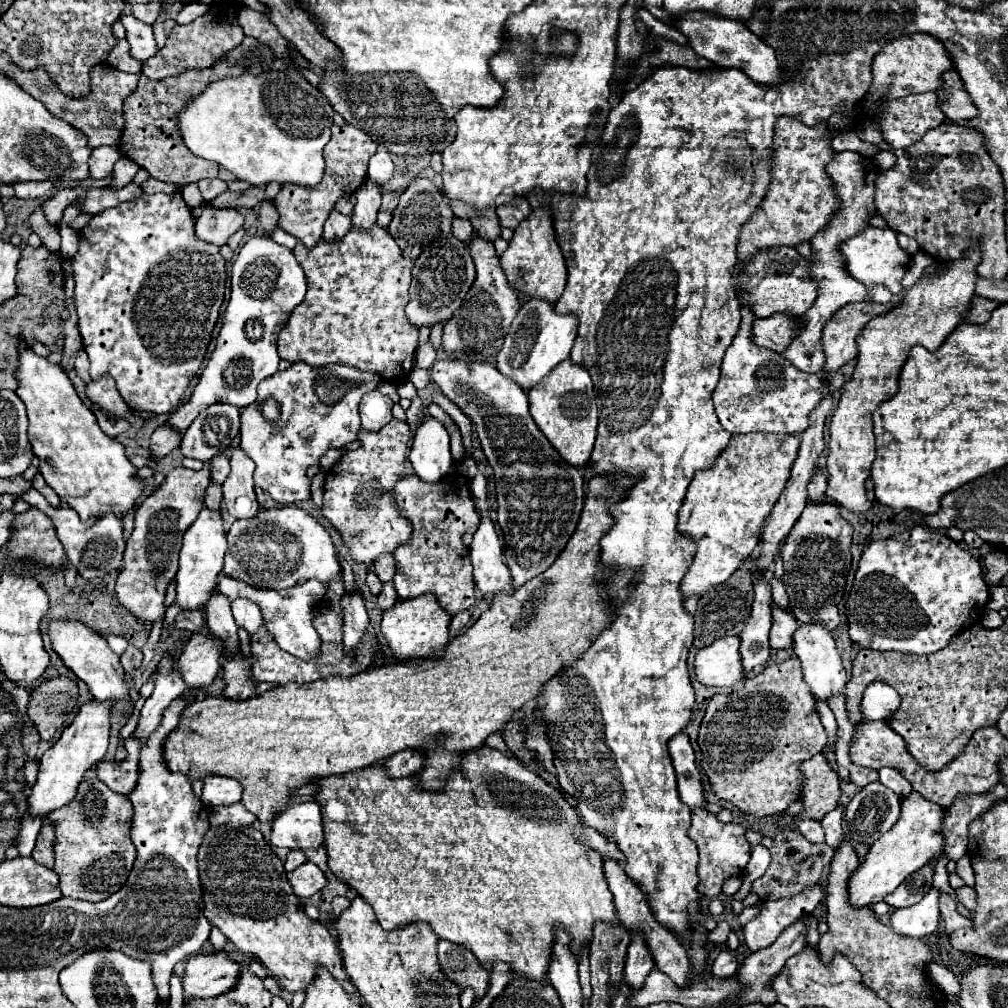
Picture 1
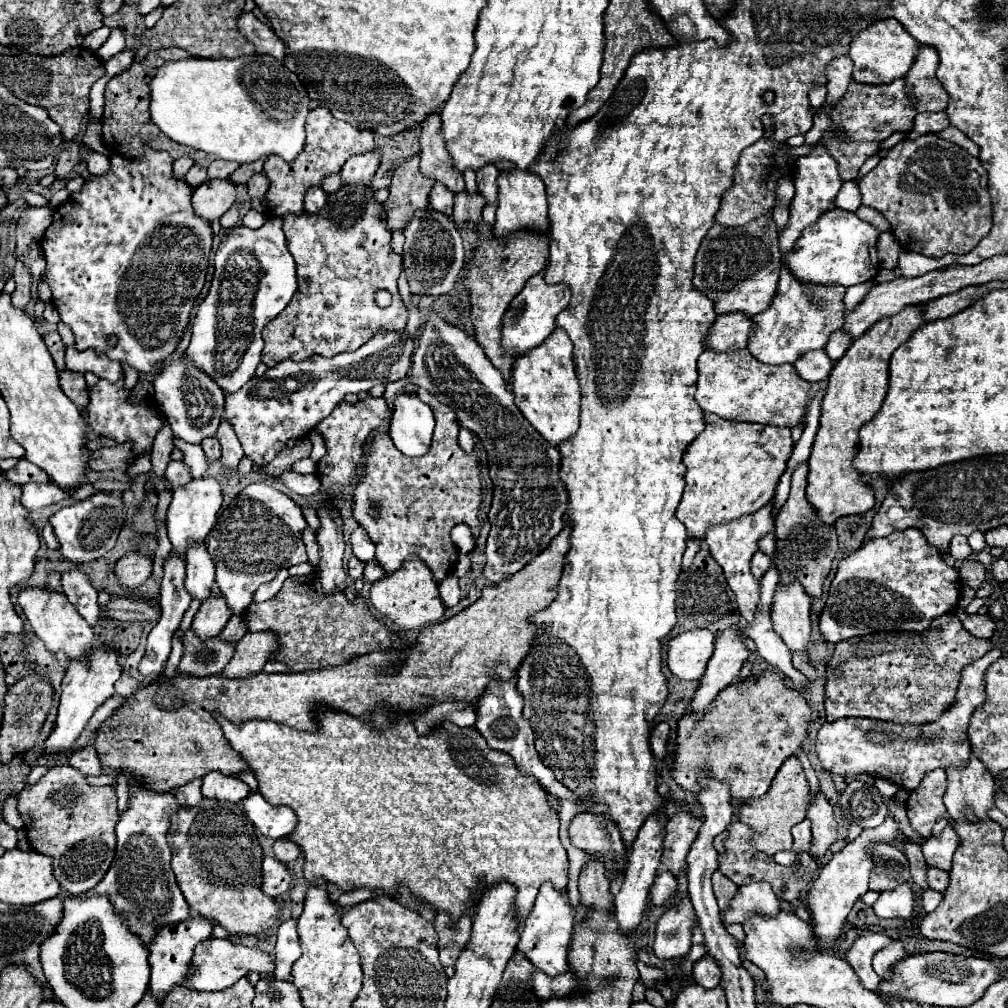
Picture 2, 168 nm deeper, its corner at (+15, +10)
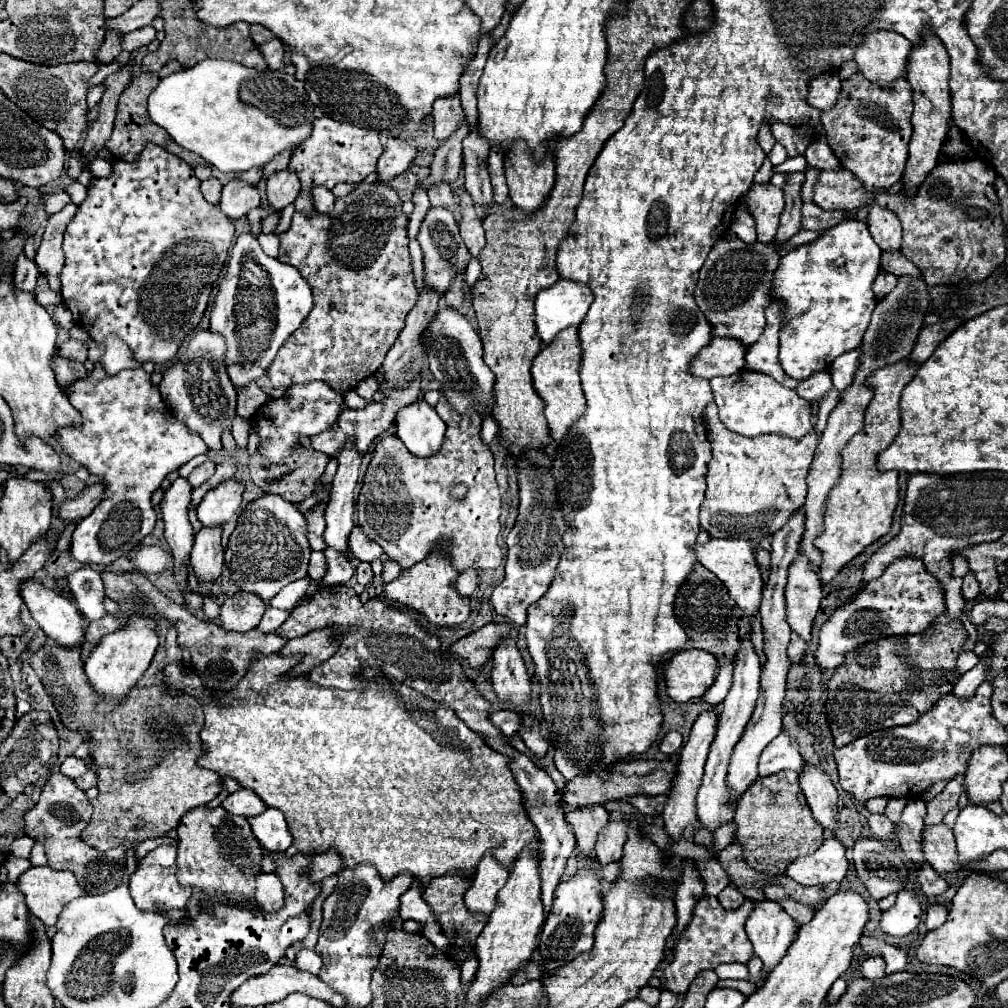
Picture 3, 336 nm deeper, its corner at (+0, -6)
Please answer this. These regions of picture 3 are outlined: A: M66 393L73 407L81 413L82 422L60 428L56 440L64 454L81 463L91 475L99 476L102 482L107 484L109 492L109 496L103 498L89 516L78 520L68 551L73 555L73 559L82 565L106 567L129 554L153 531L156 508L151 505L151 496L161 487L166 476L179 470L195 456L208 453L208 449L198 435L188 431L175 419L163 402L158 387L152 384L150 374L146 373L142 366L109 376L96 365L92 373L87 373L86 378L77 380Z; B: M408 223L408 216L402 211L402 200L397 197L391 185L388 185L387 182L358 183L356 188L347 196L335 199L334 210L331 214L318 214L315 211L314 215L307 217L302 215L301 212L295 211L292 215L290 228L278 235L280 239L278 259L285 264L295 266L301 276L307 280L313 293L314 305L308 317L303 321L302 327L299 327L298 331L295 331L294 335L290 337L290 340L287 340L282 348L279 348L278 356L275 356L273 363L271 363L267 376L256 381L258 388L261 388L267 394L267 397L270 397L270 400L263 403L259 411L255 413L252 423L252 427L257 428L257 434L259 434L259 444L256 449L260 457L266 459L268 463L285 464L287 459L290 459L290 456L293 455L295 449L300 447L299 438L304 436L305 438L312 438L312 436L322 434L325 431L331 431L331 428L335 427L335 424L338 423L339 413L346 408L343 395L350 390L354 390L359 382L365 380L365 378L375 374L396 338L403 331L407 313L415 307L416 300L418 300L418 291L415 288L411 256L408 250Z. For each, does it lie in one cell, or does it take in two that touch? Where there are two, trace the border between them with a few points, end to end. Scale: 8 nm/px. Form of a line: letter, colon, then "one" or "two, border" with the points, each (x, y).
A: one
B: two, border (343, 394), (322, 380), (313, 380), (309, 382), (295, 382), (284, 394), (270, 399)

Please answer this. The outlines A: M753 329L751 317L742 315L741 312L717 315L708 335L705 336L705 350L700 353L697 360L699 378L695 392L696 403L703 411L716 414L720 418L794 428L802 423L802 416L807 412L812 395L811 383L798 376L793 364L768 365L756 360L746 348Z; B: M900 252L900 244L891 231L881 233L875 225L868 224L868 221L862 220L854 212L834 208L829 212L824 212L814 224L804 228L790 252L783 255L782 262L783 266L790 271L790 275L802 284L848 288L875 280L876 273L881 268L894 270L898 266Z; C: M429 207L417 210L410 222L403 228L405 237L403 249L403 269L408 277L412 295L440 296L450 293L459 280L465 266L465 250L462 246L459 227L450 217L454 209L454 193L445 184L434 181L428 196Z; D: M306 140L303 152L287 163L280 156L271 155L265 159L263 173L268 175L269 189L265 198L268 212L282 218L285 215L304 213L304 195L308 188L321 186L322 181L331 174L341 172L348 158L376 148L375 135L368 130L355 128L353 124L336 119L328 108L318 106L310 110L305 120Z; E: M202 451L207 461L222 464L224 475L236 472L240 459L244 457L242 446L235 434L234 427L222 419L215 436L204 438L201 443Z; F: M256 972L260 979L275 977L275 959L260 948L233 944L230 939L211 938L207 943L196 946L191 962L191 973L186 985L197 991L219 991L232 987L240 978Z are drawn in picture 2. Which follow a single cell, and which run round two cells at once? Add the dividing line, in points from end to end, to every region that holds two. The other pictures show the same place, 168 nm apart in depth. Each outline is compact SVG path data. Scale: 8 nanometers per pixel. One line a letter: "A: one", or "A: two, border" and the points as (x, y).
A: two, border (745, 348), (720, 352), (705, 349)
B: two, border (881, 233), (877, 237), (875, 244), (877, 259), (881, 267)
C: two, border (429, 207), (433, 207), (449, 216)
D: one
E: two, border (216, 435), (215, 437), (221, 449), (218, 462)
F: one

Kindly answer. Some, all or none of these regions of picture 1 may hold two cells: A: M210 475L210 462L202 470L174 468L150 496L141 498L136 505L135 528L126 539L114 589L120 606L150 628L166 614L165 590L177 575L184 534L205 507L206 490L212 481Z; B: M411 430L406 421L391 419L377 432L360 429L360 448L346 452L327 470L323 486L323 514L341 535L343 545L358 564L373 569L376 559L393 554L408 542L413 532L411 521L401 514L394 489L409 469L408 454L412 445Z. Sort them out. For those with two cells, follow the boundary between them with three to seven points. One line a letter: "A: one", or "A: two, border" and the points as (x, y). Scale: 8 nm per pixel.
A: one
B: one

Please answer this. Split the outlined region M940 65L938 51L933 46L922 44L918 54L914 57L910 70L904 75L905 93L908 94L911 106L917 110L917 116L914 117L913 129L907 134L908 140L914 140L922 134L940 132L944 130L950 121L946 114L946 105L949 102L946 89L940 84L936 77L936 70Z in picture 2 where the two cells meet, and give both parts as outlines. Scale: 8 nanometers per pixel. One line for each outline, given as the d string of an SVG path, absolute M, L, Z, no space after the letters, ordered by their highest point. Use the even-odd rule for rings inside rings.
M922 44L910 70L904 75L905 93L917 113L946 109L949 97L936 77L939 65L938 51L933 46Z
M946 111L917 113L917 116L914 117L913 129L909 130L906 139L914 140L922 134L940 132L948 125L950 121Z

